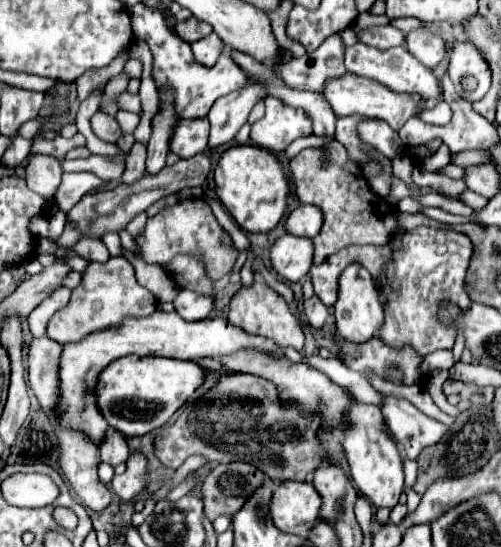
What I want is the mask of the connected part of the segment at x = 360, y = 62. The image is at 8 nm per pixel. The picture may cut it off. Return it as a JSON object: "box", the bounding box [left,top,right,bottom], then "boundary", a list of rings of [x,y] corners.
{"box":[345,43,439,109],"boundary":[[[355,43],[351,47],[345,47],[345,67],[361,77],[367,79],[375,79],[383,85],[387,85],[389,89],[397,89],[399,93],[419,93],[423,95],[425,101],[425,109],[435,107],[437,97],[439,97],[439,81],[433,77],[431,69],[425,69],[415,57],[411,57],[407,53],[405,47],[391,47],[391,49],[377,49],[377,47],[369,47],[365,43]]]}

